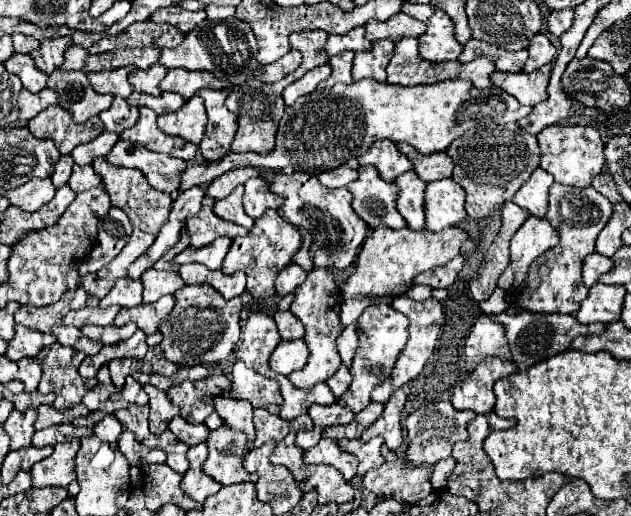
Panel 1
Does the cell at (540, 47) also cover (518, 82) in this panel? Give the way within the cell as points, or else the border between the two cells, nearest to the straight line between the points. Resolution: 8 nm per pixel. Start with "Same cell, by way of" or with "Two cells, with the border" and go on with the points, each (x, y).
Two cells, with the border (523, 71), (530, 74), (534, 71), (537, 71), (540, 67), (552, 63)

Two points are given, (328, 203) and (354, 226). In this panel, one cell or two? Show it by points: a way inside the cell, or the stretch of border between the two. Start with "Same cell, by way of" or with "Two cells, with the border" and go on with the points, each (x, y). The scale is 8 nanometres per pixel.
Same cell, by way of (343, 214)

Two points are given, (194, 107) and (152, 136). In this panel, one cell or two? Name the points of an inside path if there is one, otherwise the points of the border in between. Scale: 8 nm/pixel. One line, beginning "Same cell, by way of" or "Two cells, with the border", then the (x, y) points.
Two cells, with the border (157, 116), (158, 127), (162, 131), (164, 131), (164, 133), (167, 133), (168, 135), (175, 135), (176, 137), (182, 137), (182, 139), (198, 144)

